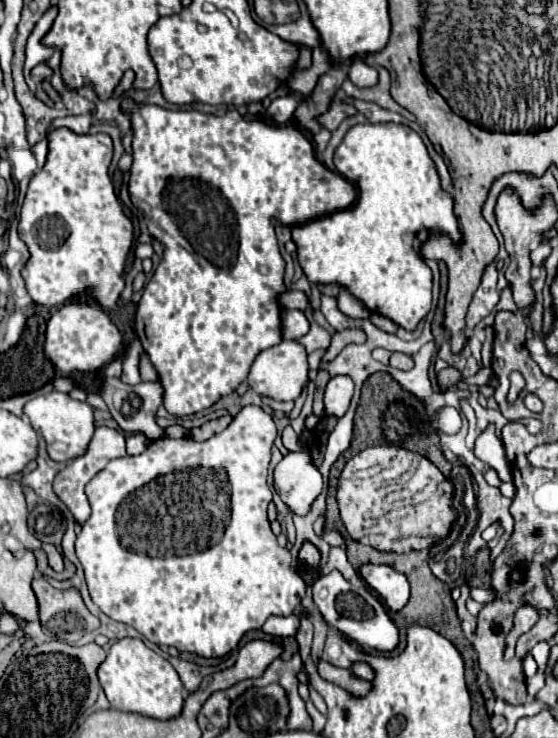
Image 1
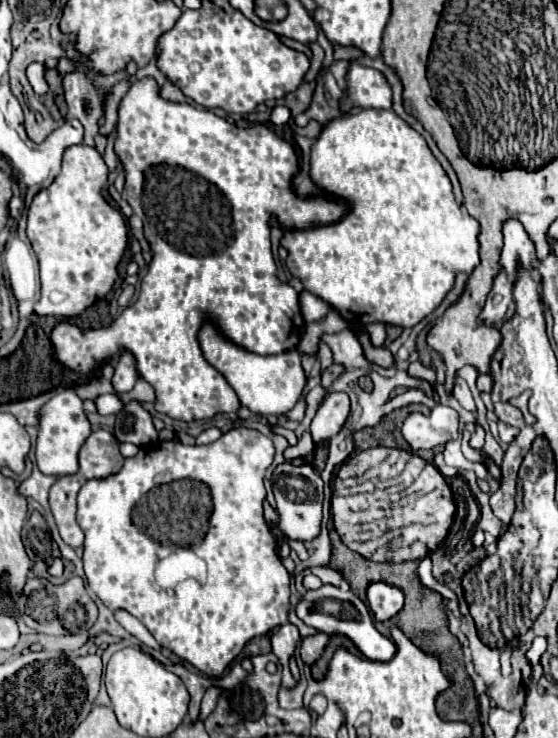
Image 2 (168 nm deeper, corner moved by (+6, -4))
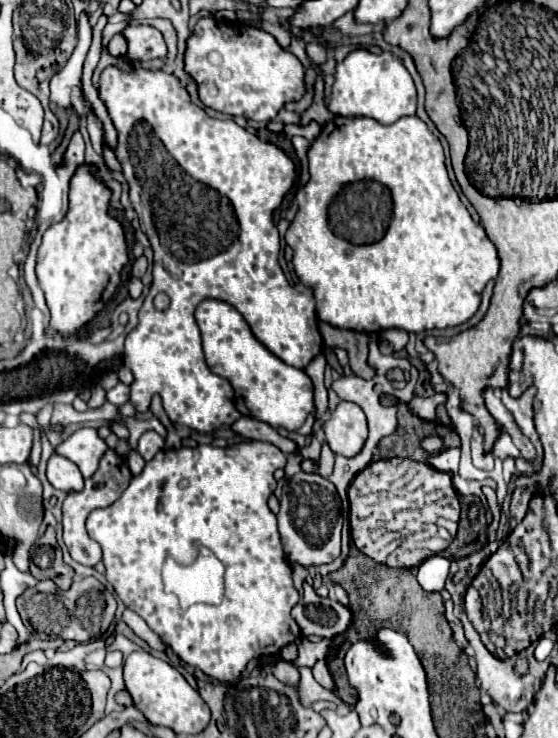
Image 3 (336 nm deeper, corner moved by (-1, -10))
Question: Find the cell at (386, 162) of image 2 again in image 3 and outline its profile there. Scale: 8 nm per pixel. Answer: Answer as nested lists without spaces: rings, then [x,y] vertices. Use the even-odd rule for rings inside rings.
[[[335,116],[311,142],[307,158],[311,178],[307,186],[297,192],[299,212],[289,226],[285,240],[295,252],[295,274],[303,286],[313,290],[319,320],[329,322],[335,328],[369,334],[389,328],[419,334],[465,324],[479,310],[485,284],[499,274],[499,254],[483,226],[473,222],[471,214],[459,200],[445,168],[443,146],[423,120],[417,116],[405,116],[391,126],[383,126],[373,118]]]

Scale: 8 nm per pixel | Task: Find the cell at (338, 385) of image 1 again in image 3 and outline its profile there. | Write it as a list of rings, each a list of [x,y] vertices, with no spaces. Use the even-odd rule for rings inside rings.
[[[341,402],[323,424],[325,442],[335,454],[353,458],[361,452],[367,440],[367,420],[361,408],[353,402]]]

